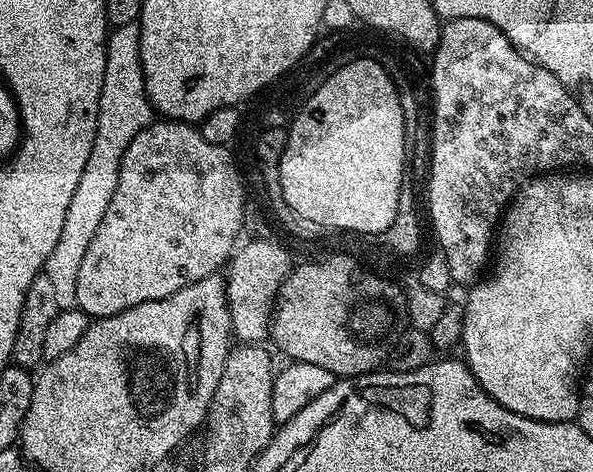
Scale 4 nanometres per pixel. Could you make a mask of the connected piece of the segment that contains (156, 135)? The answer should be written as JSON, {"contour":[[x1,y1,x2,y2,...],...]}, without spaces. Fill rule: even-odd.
{"contour":[[155,120,134,137,132,144,128,144,120,160,120,180,116,184,116,192,111,202,108,203,108,209,104,211,104,220,100,220,100,228,96,228,96,236,88,243,88,248,84,251,84,260,76,272,77,309,83,310,94,320,116,316,136,304,172,296,172,292,180,292,180,288,188,284,196,284,196,280,204,280,204,276,219,273,229,263,239,241,238,233,241,235,244,230,242,210,245,208,246,200,244,178,238,175,238,166,228,151,226,146,208,144,208,140,204,140,201,129,189,122]]}

